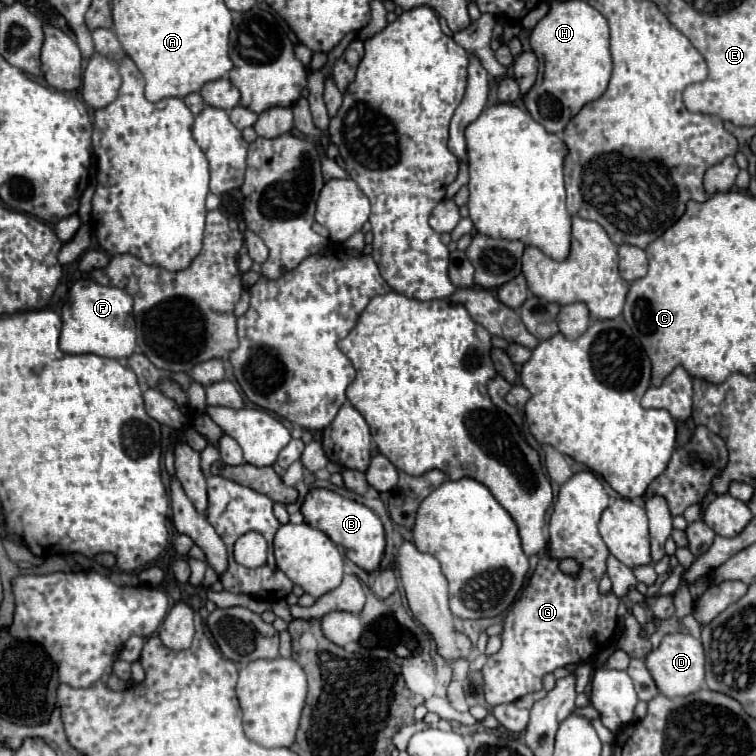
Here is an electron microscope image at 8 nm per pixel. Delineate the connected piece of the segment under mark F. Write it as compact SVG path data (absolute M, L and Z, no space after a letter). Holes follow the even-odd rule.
M79 279L63 305L63 329L59 335L59 349L65 353L93 353L101 357L121 359L135 349L135 327L131 323L133 297L119 287L105 287L91 279ZM129 321L129 327L123 323Z

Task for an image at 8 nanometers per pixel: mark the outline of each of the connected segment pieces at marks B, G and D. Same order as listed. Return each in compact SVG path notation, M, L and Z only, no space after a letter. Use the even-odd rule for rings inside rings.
M311 489L303 499L301 513L303 513L307 525L325 531L331 537L331 541L335 541L335 545L349 549L349 551L357 551L359 557L349 557L355 565L359 565L367 573L379 569L379 563L385 553L385 533L383 533L381 519L369 507L365 507L363 503L357 503L357 501L345 499L335 491Z
M577 471L569 481L565 481L559 489L557 503L553 507L553 515L549 519L549 553L547 553L547 565L537 565L533 577L529 579L529 585L523 589L517 603L511 607L511 611L505 617L505 631L501 633L503 647L489 657L489 661L483 667L483 695L487 705L501 705L501 703L513 703L521 695L539 691L541 679L545 673L555 671L557 667L565 667L569 663L587 661L591 655L595 655L601 645L613 635L615 623L617 623L617 605L619 599L611 595L599 593L599 581L605 575L605 563L609 557L609 551L603 549L603 539L597 531L599 517L603 509L607 507L609 495L601 479L591 471ZM573 557L581 565L579 575L567 575L557 565L559 559Z
M669 633L661 645L647 655L647 669L651 671L659 691L667 697L685 697L701 689L705 681L705 653L699 639L689 633Z

